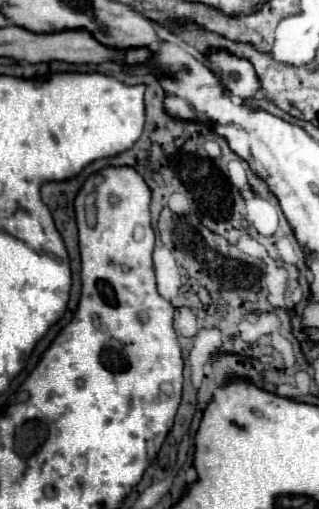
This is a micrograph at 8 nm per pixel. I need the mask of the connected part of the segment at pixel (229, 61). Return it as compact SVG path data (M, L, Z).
M211 50L207 60L223 72L223 86L227 86L227 90L231 90L233 96L239 96L241 100L251 98L253 94L259 92L259 80L257 74L251 66L251 62L243 60L243 58L235 58L227 52L215 52Z

